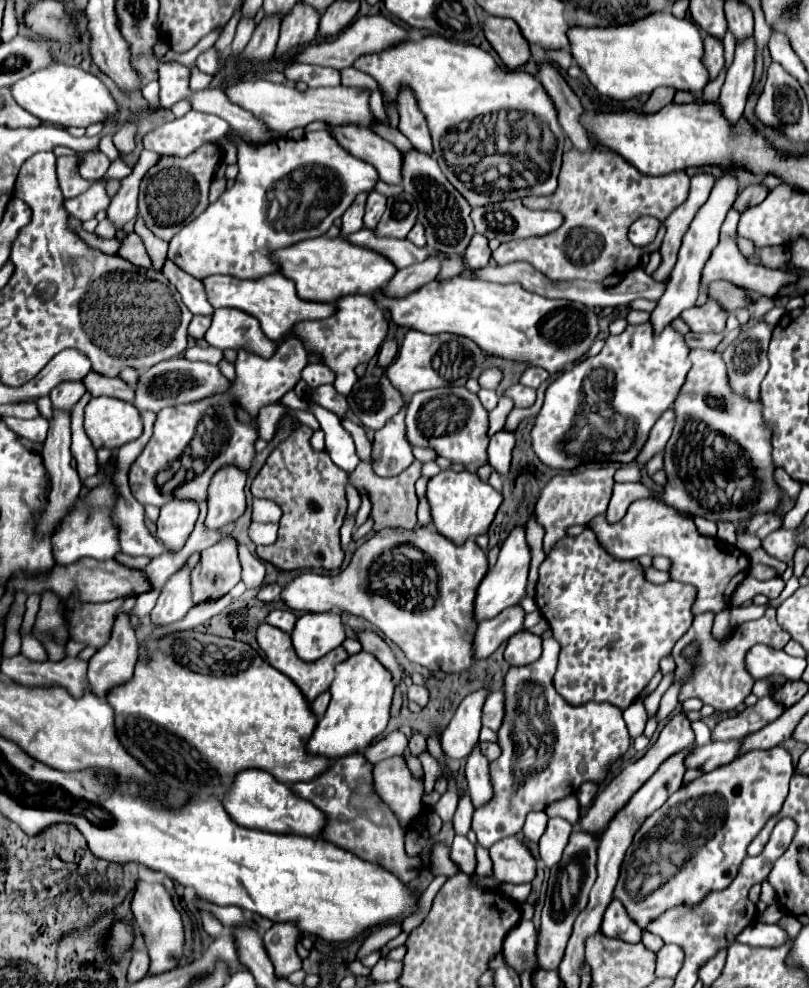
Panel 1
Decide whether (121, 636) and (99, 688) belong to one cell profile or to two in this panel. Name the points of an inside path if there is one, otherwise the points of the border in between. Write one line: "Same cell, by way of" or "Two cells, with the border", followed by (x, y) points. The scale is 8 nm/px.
Same cell, by way of (111, 666)

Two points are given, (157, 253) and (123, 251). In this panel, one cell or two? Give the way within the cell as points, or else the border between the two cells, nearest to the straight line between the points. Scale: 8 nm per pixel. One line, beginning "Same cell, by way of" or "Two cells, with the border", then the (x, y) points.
Two cells, with the border (135, 231), (139, 233), (140, 238), (142, 238), (143, 240), (146, 252), (148, 253), (148, 256), (151, 260), (151, 267)

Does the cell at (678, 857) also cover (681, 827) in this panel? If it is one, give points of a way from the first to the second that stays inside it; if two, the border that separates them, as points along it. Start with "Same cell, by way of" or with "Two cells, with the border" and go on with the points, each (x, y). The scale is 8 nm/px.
Same cell, by way of (684, 842)

